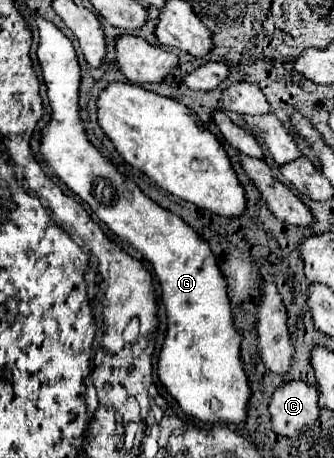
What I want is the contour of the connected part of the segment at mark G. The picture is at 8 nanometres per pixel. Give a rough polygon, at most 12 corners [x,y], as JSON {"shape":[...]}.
{"shape":[[50,21],[38,61],[54,173],[154,267],[158,377],[186,415],[252,397],[208,243],[88,141],[80,63]]}

